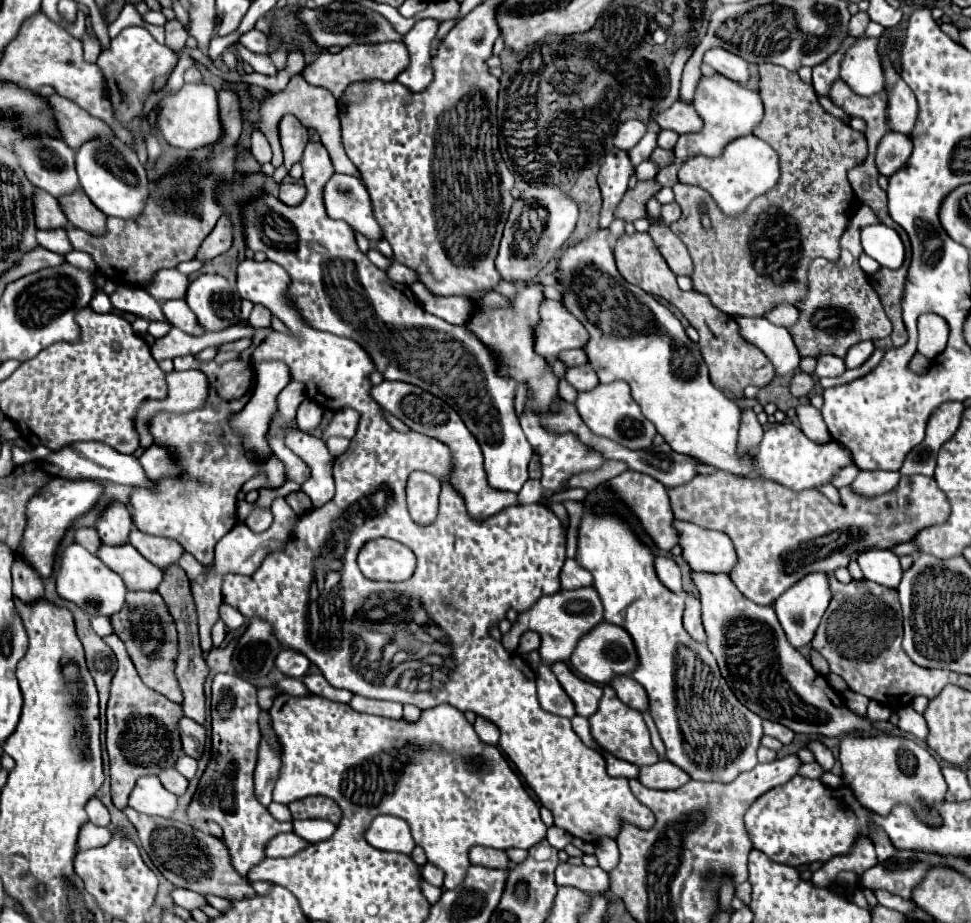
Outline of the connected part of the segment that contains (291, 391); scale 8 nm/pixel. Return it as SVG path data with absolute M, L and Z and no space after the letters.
M289 382L277 398L279 412L277 412L277 418L273 420L271 432L279 430L283 424L289 424L291 420L295 420L295 412L303 400L305 400L305 386L301 386L299 382Z

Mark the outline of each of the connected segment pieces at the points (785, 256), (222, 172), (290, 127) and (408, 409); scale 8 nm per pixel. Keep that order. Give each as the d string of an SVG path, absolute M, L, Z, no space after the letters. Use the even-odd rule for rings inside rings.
M775 64L759 66L759 94L765 106L763 120L755 126L753 134L765 140L779 156L781 178L769 194L761 194L749 204L749 210L739 216L725 216L725 212L701 190L699 186L675 184L675 202L681 206L683 214L679 218L679 238L687 246L693 260L693 290L701 292L729 316L761 316L779 302L797 304L807 294L807 268L813 258L823 256L827 260L839 258L839 238L845 232L849 214L853 212L855 194L847 180L847 172L859 166L867 156L865 134L853 130L849 124L831 116L821 108L815 98L811 84L805 84L797 72L789 72ZM697 200L703 200L709 208L711 228L701 226L701 214L697 210Z
M223 90L219 92L219 118L221 118L221 130L225 130L225 138L221 138L221 142L217 142L217 146L211 146L211 150L195 150L189 152L187 160L181 162L179 166L171 168L163 178L159 178L157 182L149 184L149 198L145 202L145 208L141 210L141 214L133 220L125 220L125 218L107 218L107 230L103 236L93 236L85 230L79 228L69 228L67 236L69 242L75 250L81 250L85 254L89 254L97 266L99 274L105 274L107 280L113 280L117 284L125 284L125 286L149 286L153 282L153 276L163 270L163 268L175 268L179 262L187 262L193 260L201 242L207 238L207 234L215 228L219 216L223 214L223 208L217 202L217 188L219 184L227 182L233 184L233 174L235 174L235 146L241 134L241 110L239 110L239 98L237 94Z
M283 116L279 122L279 136L281 136L281 146L283 146L283 156L285 156L283 166L289 172L291 166L301 160L305 144L309 142L307 128L301 122L297 122L297 118Z
M381 382L379 386L371 388L371 396L383 410L391 412L395 418L399 418L403 424L407 424L413 432L425 434L429 438L437 438L439 442L449 446L451 458L453 458L453 470L451 470L447 482L455 490L461 492L471 518L485 520L497 512L501 512L503 508L517 504L515 494L499 492L499 490L493 490L491 486L487 486L487 476L483 470L483 454L481 454L477 440L469 434L467 426L461 424L459 414L451 406L447 406L443 400L439 400L437 396L433 396L413 384L405 384L405 382Z

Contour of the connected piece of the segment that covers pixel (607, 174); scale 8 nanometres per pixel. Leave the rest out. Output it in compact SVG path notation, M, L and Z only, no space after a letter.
M615 148L607 152L605 162L603 162L599 176L597 176L601 196L603 196L603 206L601 206L601 214L599 214L599 228L609 228L609 224L613 222L613 210L621 202L623 194L627 192L627 182L633 172L635 172L635 168L633 168L627 152L615 150Z

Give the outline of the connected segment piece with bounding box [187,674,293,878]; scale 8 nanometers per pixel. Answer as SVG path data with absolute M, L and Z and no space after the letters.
M217 674L213 678L213 698L211 698L211 758L207 764L207 770L203 772L199 786L193 794L193 800L187 806L187 818L189 824L193 826L197 820L205 820L205 822L217 822L223 830L223 838L225 838L225 846L229 850L231 856L231 864L234 869L247 878L247 872L259 864L265 858L265 842L269 842L273 836L281 834L281 832L291 832L293 824L291 822L279 822L275 820L269 810L265 806L261 806L255 798L253 792L253 770L257 764L257 752L259 752L259 744L261 744L261 732L257 726L257 718L259 718L259 704L257 704L257 688L243 680L241 676L235 674Z

